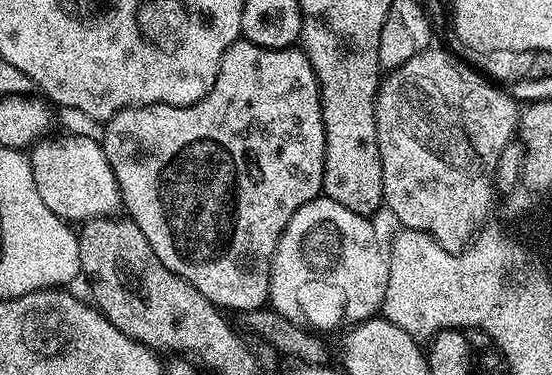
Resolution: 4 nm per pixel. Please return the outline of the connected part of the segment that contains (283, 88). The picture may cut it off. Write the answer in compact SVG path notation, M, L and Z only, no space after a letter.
M240 37L222 54L222 60L220 61L220 67L216 73L214 84L210 92L202 99L187 107L177 107L176 105L168 105L167 103L145 103L142 107L125 107L122 111L116 112L111 119L105 120L104 127L106 127L106 129L104 128L101 132L100 144L104 154L107 155L108 165L111 166L112 173L115 175L115 181L121 195L121 206L124 209L126 207L125 214L137 225L140 229L140 233L144 233L144 237L148 237L148 245L152 245L156 257L160 257L160 261L164 261L164 265L168 265L168 269L172 269L172 273L184 277L184 281L188 281L188 285L200 289L200 293L204 293L204 297L208 297L208 301L212 301L215 307L219 309L225 309L227 312L237 311L237 313L243 313L245 311L261 308L270 298L270 266L274 260L276 245L280 241L280 237L284 233L288 221L292 221L292 213L296 213L296 209L300 209L308 201L317 199L322 195L322 178L324 177L324 121L322 120L322 99L318 95L318 78L314 76L314 70L306 54L303 53L301 49L295 49L294 47L268 49L267 47L250 43Z

